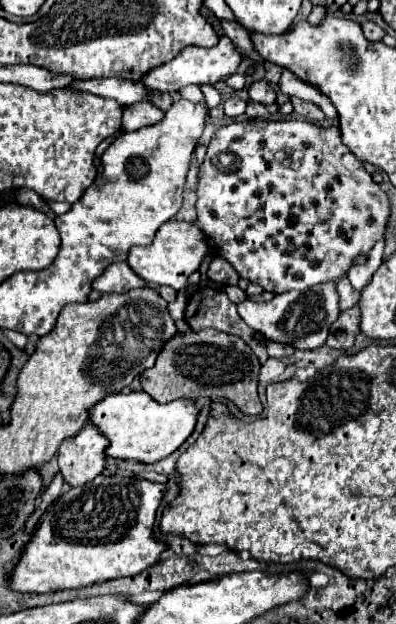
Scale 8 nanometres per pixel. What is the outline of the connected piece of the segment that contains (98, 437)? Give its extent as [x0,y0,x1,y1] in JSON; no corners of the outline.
[59,424,105,486]

